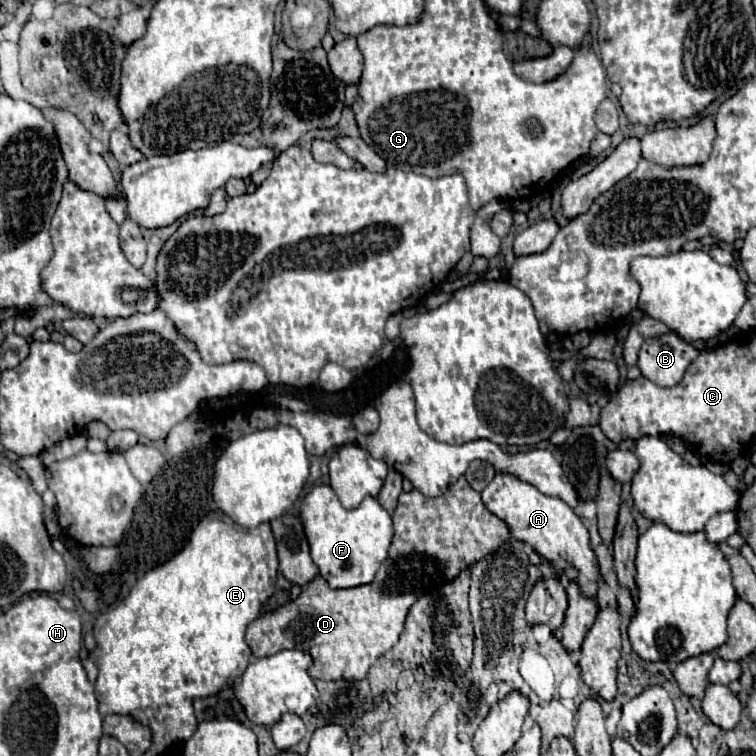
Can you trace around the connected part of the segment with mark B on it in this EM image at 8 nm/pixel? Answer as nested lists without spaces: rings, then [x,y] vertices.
[[[669,332],[643,342],[637,366],[651,382],[659,386],[675,386],[697,356],[699,350],[693,344]]]

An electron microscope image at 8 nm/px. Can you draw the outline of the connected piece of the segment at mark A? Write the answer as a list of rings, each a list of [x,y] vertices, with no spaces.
[[[495,474],[495,478],[487,484],[487,488],[481,492],[483,504],[507,522],[511,536],[515,540],[521,540],[529,544],[543,560],[549,560],[555,568],[567,570],[573,568],[579,574],[573,578],[585,598],[597,600],[597,580],[601,578],[597,556],[589,542],[589,532],[583,526],[581,518],[569,508],[561,498],[553,498],[547,494],[541,494],[535,486],[521,482],[519,478],[511,474]]]

